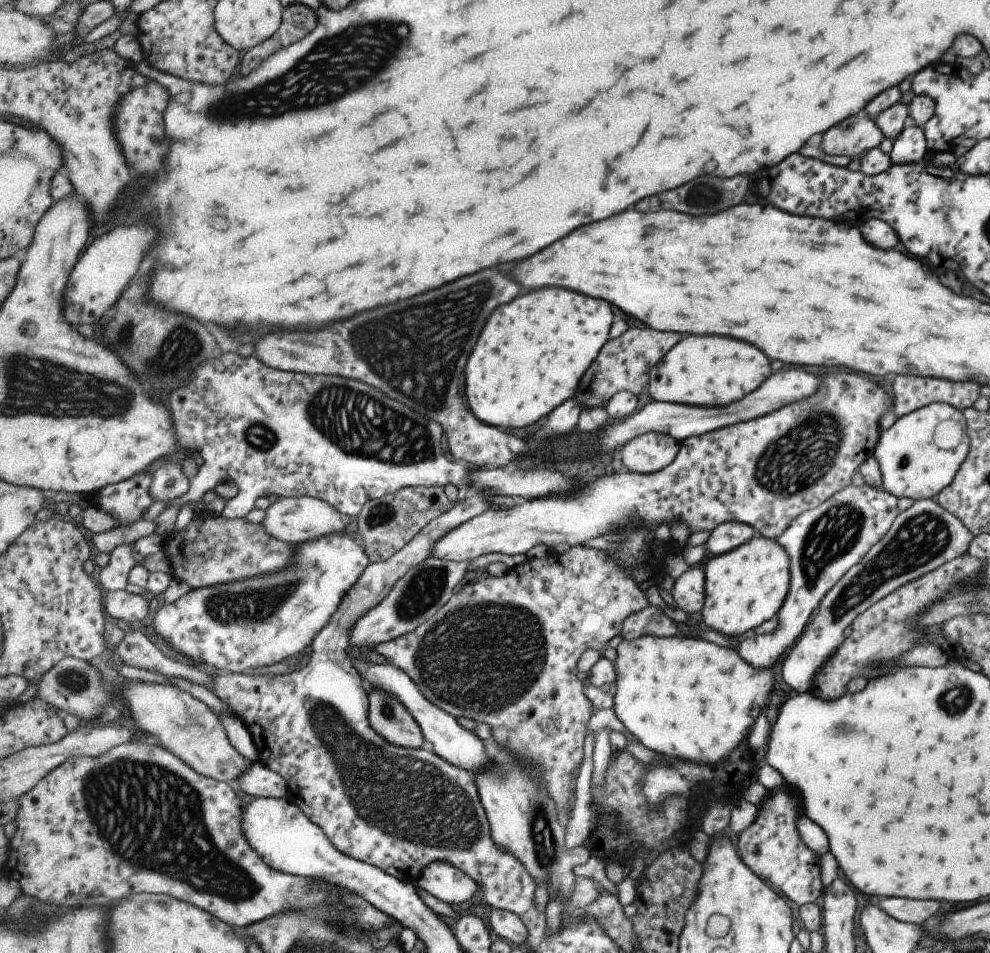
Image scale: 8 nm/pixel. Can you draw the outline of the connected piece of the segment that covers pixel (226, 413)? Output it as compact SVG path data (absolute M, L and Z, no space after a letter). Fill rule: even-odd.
M235 352L223 354L221 358L215 358L211 362L207 360L205 364L201 364L197 368L197 372L195 372L195 378L187 383L187 386L183 386L183 388L173 392L173 396L169 400L169 408L172 412L173 424L176 425L179 446L181 446L183 451L197 450L197 452L201 452L203 464L198 467L196 475L189 478L189 484L191 484L189 492L185 496L167 503L168 505L163 512L160 512L159 516L153 520L156 524L153 533L161 536L161 538L166 538L170 534L176 515L183 504L202 500L203 494L201 496L195 494L195 484L199 486L199 478L203 480L203 474L209 474L207 478L215 476L215 478L219 478L219 480L223 478L223 481L225 481L225 472L227 472L229 481L232 481L238 487L238 494L235 498L226 502L221 515L229 518L229 520L239 520L247 517L248 513L255 509L255 500L257 498L271 496L271 494L278 496L280 499L282 497L314 497L335 506L346 519L350 516L359 517L371 500L379 500L389 494L395 495L401 488L409 486L444 489L445 485L451 484L458 490L457 501L464 501L471 494L473 488L473 472L477 472L475 465L471 465L467 461L453 460L454 456L449 456L450 452L445 452L445 430L441 424L437 424L435 420L429 420L427 416L421 416L413 408L389 398L387 394L383 394L381 390L377 390L377 388L373 388L373 386L369 386L365 382L343 378L343 376L307 376L307 374L295 374L295 372L281 372L281 370L269 368L267 364L261 364L261 360L257 360L253 356L251 358L243 358L243 356L235 354Z

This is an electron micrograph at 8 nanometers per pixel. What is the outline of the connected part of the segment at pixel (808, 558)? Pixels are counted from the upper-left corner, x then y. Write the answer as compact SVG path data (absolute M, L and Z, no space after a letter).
M866 483L861 484L861 486L845 486L839 492L829 496L827 500L823 500L821 504L817 504L815 508L801 512L801 515L797 516L796 520L793 520L789 527L781 532L780 536L773 538L785 550L785 553L788 554L788 560L791 562L791 587L788 589L783 606L774 617L775 624L779 624L780 627L771 634L753 634L753 636L743 640L739 645L738 652L744 660L747 660L755 668L769 668L777 663L777 658L795 642L795 638L800 636L801 632L804 632L809 614L816 611L821 598L849 568L861 561L861 558L865 556L869 548L873 547L873 544L877 544L883 538L887 528L891 526L898 514L896 502L896 498L887 494L881 487L872 488Z

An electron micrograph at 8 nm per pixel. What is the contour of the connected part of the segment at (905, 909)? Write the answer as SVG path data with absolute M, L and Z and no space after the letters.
M883 898L877 908L899 922L921 925L921 922L939 914L939 902L921 902L921 900L905 900L905 898Z

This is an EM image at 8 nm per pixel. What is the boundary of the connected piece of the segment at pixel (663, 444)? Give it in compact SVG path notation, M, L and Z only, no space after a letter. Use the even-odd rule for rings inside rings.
M651 432L625 444L618 456L623 469L637 474L655 474L673 464L679 447L680 442L673 436Z

